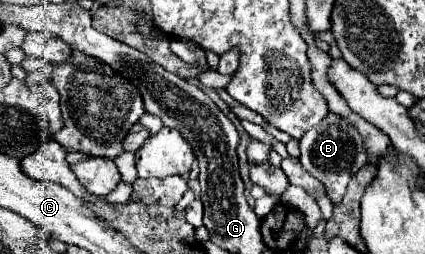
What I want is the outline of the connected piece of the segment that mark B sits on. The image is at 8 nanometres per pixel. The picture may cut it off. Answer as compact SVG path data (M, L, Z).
M329 113L323 119L323 123L319 123L319 127L313 127L299 139L299 151L303 171L307 171L325 185L327 197L333 205L341 203L347 183L351 181L351 175L355 175L355 171L359 171L367 163L367 151L359 131L355 129L355 125L351 125L349 119L343 119L335 113Z

